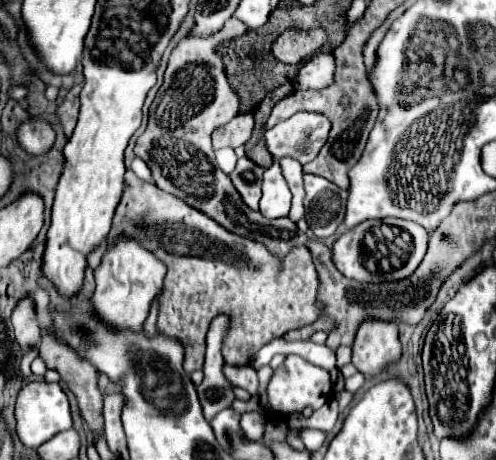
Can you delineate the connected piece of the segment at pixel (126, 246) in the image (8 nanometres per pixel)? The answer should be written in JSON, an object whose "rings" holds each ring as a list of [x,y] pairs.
{"rings":[[[126,234],[118,236],[114,244],[102,256],[100,266],[94,270],[96,290],[92,296],[92,304],[98,316],[110,326],[124,330],[142,330],[142,324],[148,316],[150,302],[162,290],[162,280],[166,276],[166,264],[158,260],[150,250],[146,250],[134,238],[126,238]]]}

